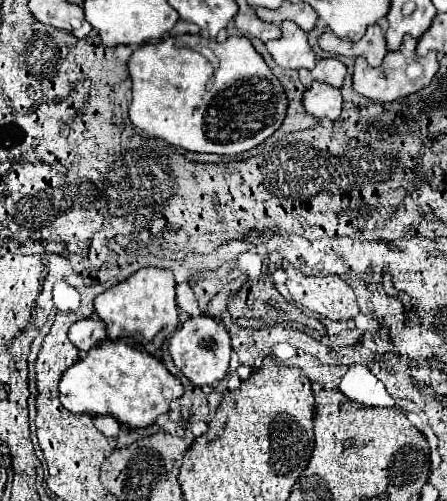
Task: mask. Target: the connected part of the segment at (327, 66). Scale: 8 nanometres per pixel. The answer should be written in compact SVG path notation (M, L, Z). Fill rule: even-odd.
M320 59L312 71L302 69L300 71L300 81L306 89L310 89L312 81L324 81L330 83L332 87L342 87L346 77L346 65L338 59Z

